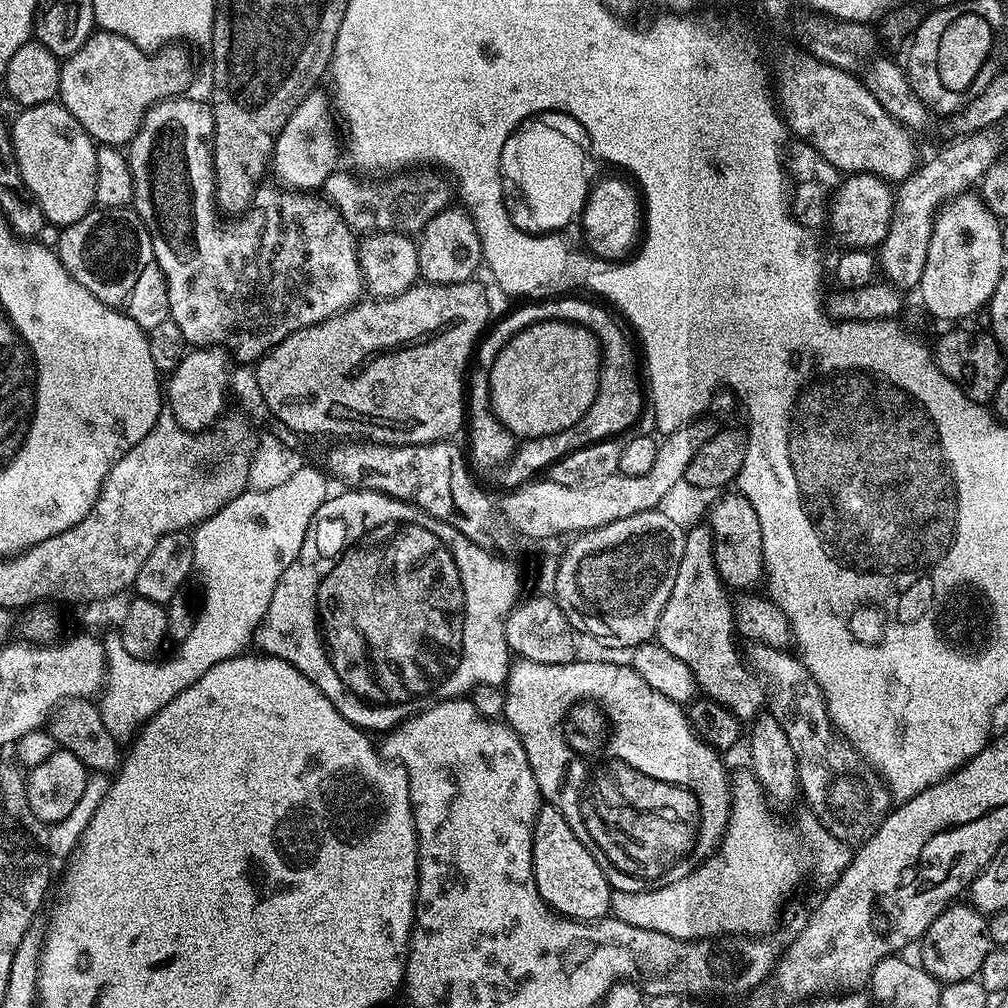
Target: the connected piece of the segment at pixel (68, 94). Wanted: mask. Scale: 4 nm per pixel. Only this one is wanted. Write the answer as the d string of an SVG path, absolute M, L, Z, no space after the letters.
M103 30L93 31L87 42L61 63L59 103L63 104L66 110L70 110L74 118L78 118L80 125L97 145L127 146L142 126L144 116L155 104L187 93L184 91L192 80L192 60L186 49L172 47L176 46L164 46L149 55L145 49L134 46L134 42L118 34Z

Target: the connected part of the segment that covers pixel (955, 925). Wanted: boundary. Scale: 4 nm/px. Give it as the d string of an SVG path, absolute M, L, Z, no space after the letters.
M952 904L931 923L920 942L920 964L941 985L973 979L982 966L982 961L994 946L989 936L987 917L975 908Z

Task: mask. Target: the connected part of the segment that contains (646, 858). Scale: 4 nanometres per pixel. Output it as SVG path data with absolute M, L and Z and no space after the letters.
M519 658L511 661L508 679L503 685L506 694L506 706L503 719L518 734L522 746L526 750L526 758L530 762L530 770L534 770L534 778L538 782L541 797L553 804L570 822L570 830L578 834L578 842L590 850L590 858L598 862L602 874L606 874L608 885L618 892L649 892L662 886L670 886L670 882L678 882L691 874L698 858L707 858L717 849L725 828L727 827L728 809L730 807L730 786L724 774L721 753L708 747L688 723L685 709L675 704L670 698L658 694L637 674L631 666L624 664L607 664L604 660L584 660L578 658L573 664L546 666L542 662L530 662Z

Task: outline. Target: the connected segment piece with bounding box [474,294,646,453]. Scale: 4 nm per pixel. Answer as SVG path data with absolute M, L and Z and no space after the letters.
M564 294L559 298L536 298L531 302L521 303L524 304L521 308L506 313L496 325L493 323L481 335L474 349L474 356L480 360L480 364L488 364L488 360L493 360L492 352L497 352L496 348L503 350L500 344L507 346L519 332L542 320L569 320L571 324L580 324L583 328L589 328L596 335L596 340L600 343L600 385L594 402L590 410L586 410L584 417L574 422L574 426L556 432L556 440L560 440L560 452L569 453L601 440L619 437L622 434L619 432L627 433L629 431L627 428L639 418L640 411L643 408L645 411L646 408L646 396L642 391L642 376L641 373L640 376L636 373L638 352L634 344L634 349L632 349L632 344L628 341L629 333L627 331L624 333L620 329L621 321L603 303L595 299L592 299L593 301L579 300L578 297L572 295L576 294Z

